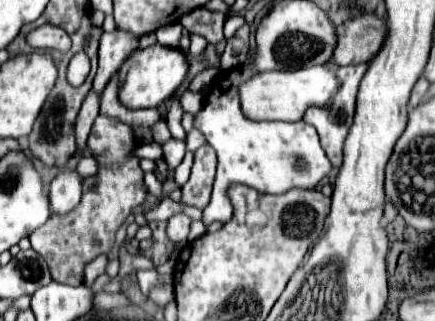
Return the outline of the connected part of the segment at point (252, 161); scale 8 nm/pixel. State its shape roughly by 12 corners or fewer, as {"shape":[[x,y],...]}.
{"shape":[[246,64],[210,84],[194,128],[218,154],[206,226],[226,188],[316,188],[332,170],[314,126],[244,116]]}

